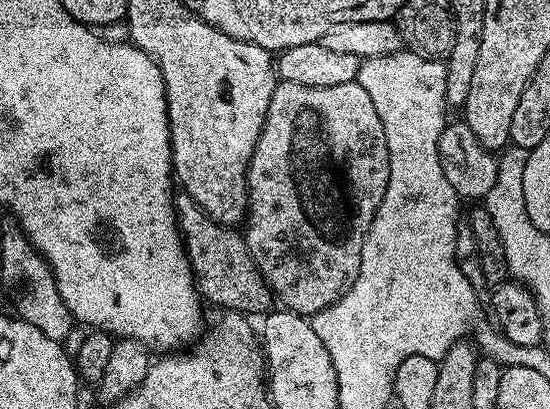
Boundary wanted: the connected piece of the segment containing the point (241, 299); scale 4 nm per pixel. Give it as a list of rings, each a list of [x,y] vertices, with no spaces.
[[[186,192],[175,194],[176,224],[188,252],[188,261],[192,264],[192,276],[196,279],[196,287],[205,302],[213,301],[224,311],[253,315],[264,315],[273,308],[272,289],[262,279],[248,254],[243,236],[235,228],[219,225],[212,221],[198,203]]]

